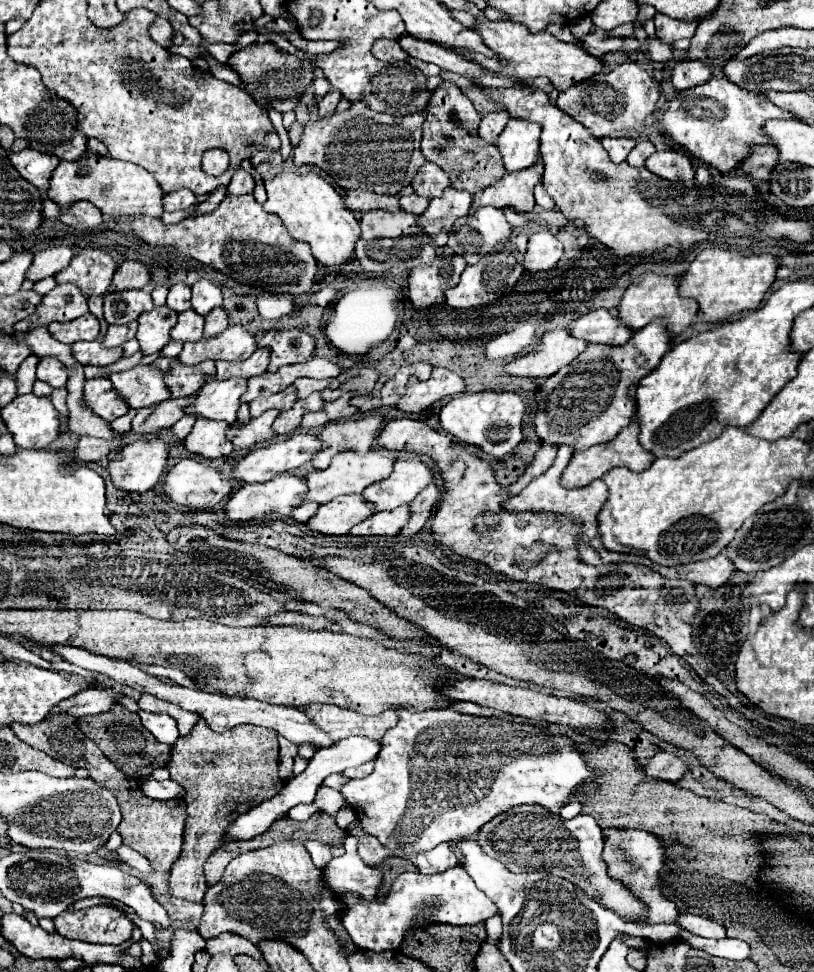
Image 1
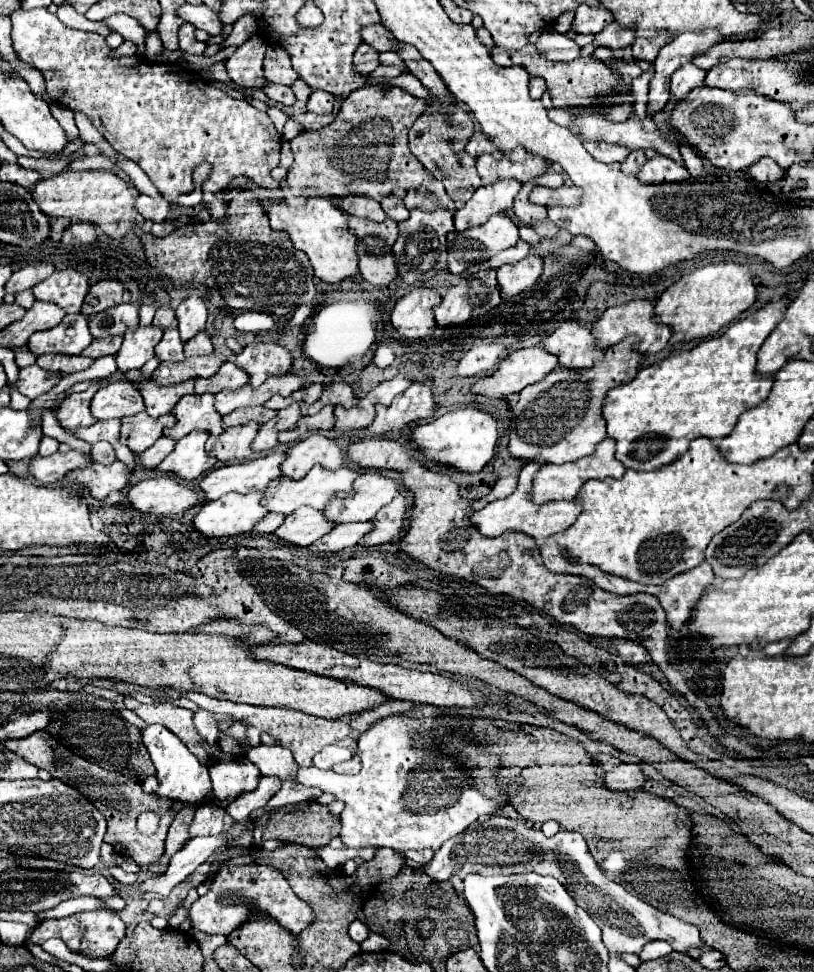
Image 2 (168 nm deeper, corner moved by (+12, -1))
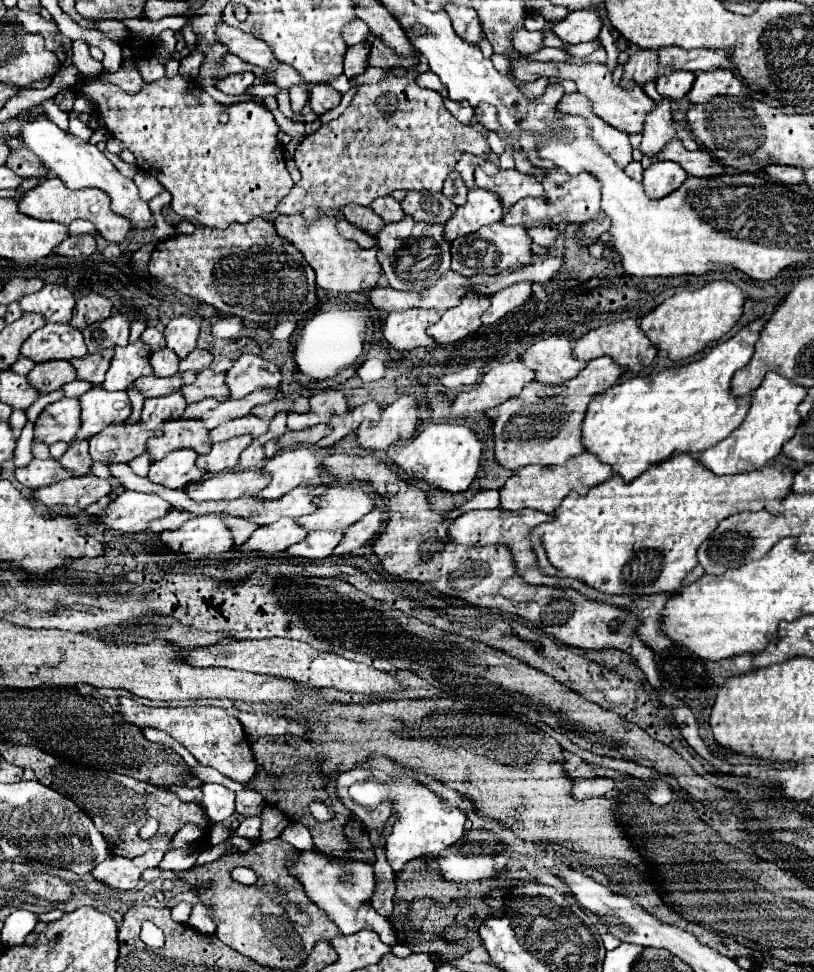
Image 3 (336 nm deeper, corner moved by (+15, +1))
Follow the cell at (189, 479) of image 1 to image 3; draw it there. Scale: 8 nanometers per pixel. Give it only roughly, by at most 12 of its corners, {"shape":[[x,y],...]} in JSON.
{"shape":[[123,491],[99,521],[119,533],[145,531],[171,503]]}

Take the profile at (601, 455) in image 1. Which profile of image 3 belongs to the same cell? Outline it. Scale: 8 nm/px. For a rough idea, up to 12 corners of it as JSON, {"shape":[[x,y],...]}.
{"shape":[[589,451],[529,465],[501,487],[501,509],[553,513],[613,469]]}

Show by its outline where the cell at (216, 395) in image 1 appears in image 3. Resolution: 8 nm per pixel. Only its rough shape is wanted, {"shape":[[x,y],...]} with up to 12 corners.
{"shape":[[169,419],[163,437],[149,439],[153,461],[181,447],[209,453],[201,419]]}

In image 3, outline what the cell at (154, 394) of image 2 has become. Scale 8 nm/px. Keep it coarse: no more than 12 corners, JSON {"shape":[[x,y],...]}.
{"shape":[[181,391],[145,399],[141,423],[157,429],[181,417],[187,401]]}

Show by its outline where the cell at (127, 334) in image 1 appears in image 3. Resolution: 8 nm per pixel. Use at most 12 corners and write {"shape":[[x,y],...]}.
{"shape":[[113,347],[71,359],[77,379],[103,383]]}

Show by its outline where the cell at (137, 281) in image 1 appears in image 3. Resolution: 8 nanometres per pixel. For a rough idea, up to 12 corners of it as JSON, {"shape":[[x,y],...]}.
{"shape":[[99,293],[77,301],[71,323],[85,329],[107,319],[113,301]]}

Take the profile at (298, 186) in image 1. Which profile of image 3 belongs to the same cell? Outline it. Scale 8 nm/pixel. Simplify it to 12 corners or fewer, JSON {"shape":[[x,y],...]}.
{"shape":[[277,215],[277,233],[309,261],[335,293],[373,289],[377,245],[361,249],[337,217]]}

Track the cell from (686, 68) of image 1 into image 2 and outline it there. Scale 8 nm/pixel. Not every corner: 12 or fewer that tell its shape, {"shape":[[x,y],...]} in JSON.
{"shape":[[682,65],[672,75],[672,95],[682,101],[704,85],[706,71]]}

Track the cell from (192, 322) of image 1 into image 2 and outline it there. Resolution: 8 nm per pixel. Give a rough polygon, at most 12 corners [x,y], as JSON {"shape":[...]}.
{"shape":[[176,329],[166,331],[154,353],[160,361],[182,361]]}

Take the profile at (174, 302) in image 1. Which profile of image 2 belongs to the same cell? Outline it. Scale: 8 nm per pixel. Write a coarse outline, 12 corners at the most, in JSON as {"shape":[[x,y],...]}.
{"shape":[[158,307],[154,325],[162,331],[176,329],[176,313]]}

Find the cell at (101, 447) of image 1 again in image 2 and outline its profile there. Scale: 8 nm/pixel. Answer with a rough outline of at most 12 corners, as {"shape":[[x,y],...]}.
{"shape":[[80,451],[34,455],[28,473],[52,485],[92,461]]}

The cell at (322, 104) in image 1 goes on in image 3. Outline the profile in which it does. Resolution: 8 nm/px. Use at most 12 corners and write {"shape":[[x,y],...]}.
{"shape":[[313,85],[311,111],[317,115],[335,109],[341,101],[331,85]]}

